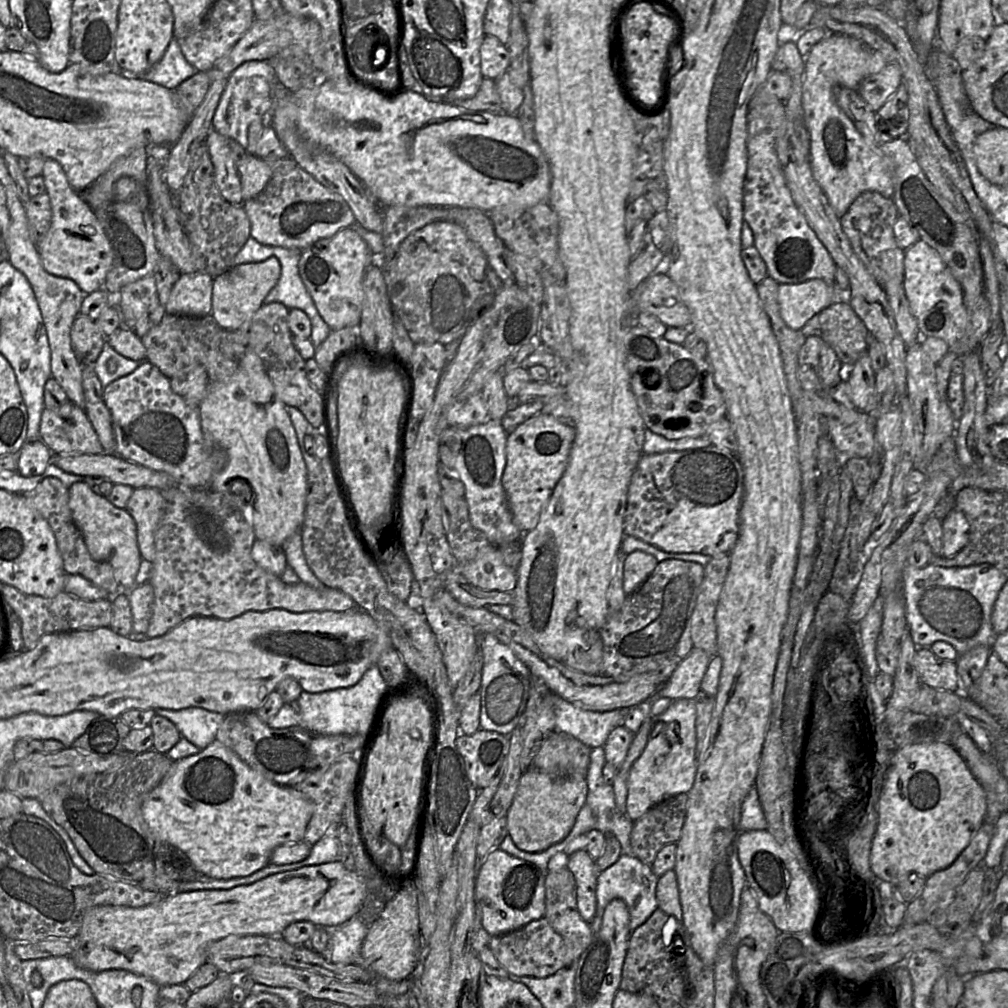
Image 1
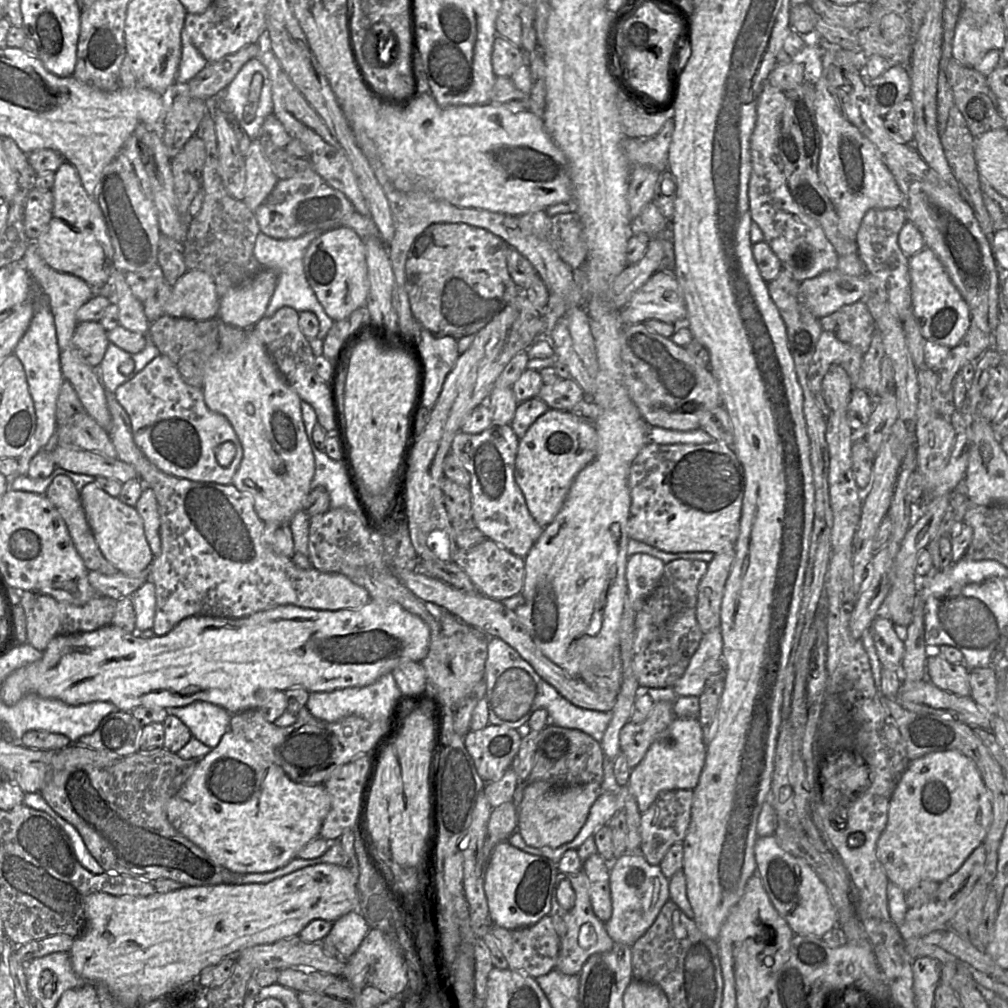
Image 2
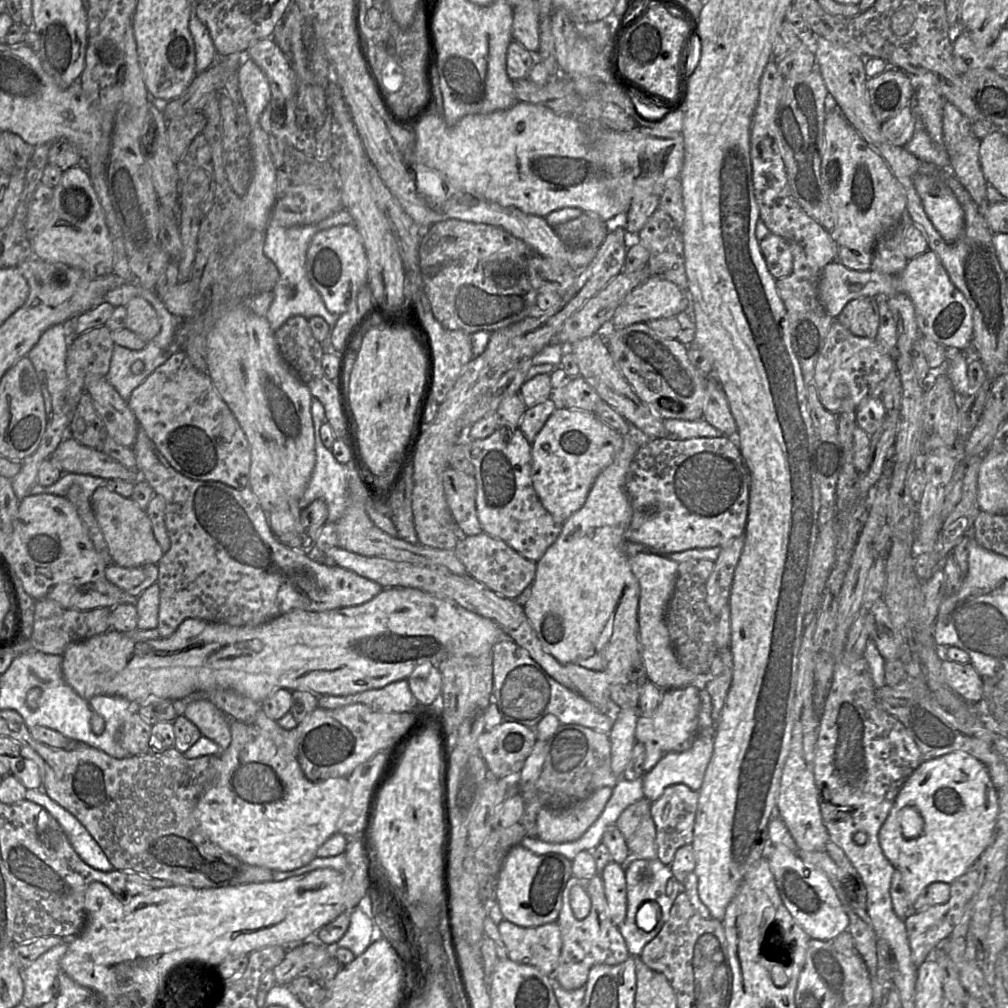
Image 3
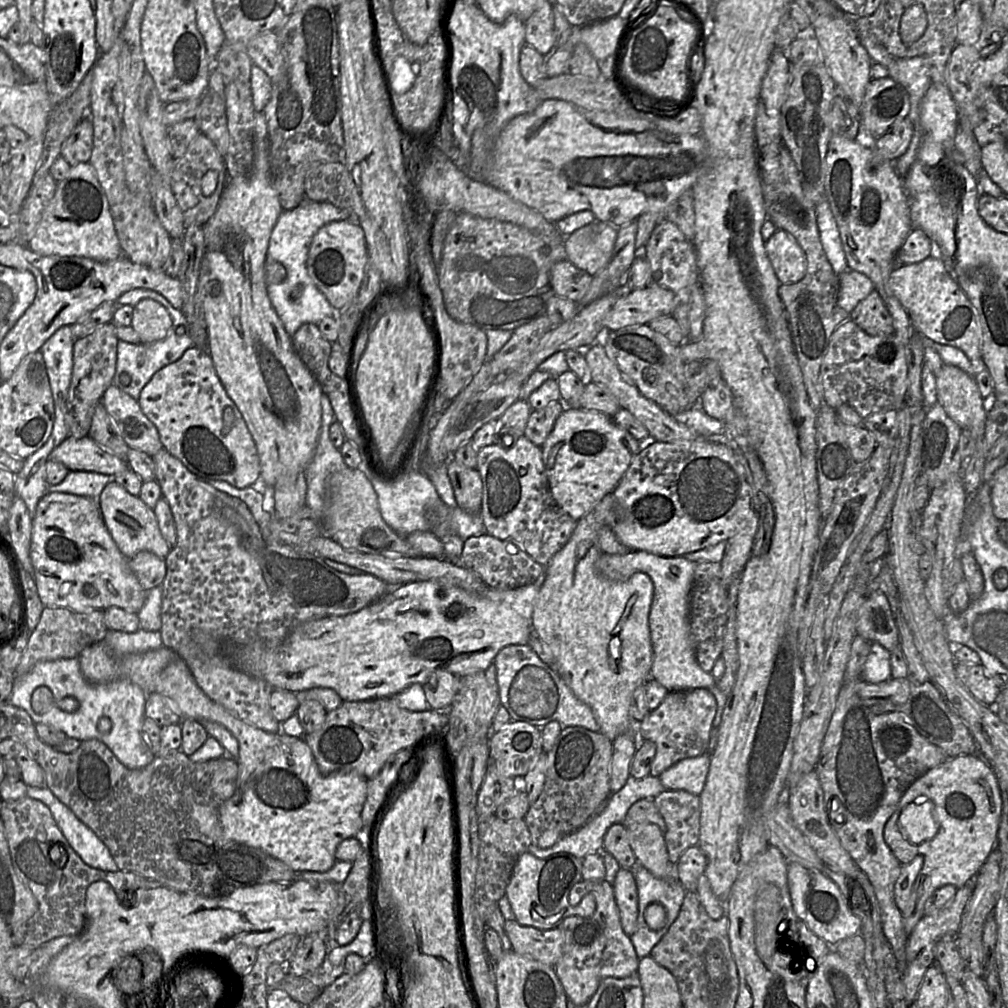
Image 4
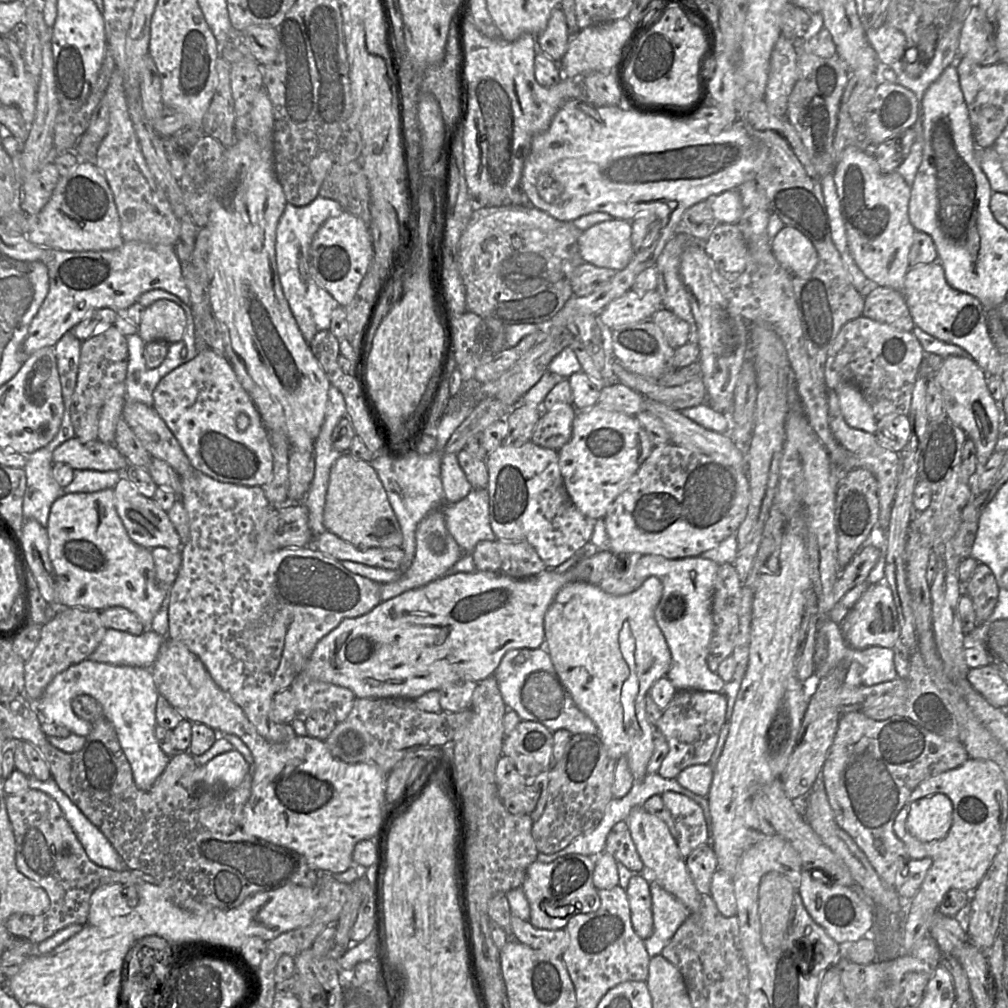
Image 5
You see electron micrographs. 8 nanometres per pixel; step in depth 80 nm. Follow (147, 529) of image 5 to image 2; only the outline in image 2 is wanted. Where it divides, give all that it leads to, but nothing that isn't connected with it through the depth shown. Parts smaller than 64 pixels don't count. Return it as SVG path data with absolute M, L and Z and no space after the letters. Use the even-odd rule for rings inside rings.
M94 482L85 485L80 496L87 521L103 556L118 573L130 577L147 575L155 557L145 536L143 520L136 509L124 504L118 497L110 496Z

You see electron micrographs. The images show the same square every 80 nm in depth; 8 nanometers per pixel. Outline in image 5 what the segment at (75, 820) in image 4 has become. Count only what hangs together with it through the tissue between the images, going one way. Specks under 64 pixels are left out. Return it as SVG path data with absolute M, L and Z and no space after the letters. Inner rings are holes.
M30 776L28 782L29 789L39 790L58 803L92 862L114 871L124 871L127 869L124 861L108 838L69 799L52 778L40 781Z

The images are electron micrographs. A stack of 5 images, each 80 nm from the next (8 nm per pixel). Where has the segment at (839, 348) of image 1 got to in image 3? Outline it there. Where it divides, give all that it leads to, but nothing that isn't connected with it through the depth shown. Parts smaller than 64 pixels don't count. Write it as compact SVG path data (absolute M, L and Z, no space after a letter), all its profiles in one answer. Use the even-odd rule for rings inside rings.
M877 297L849 302L835 320L856 336L875 339L880 323Z

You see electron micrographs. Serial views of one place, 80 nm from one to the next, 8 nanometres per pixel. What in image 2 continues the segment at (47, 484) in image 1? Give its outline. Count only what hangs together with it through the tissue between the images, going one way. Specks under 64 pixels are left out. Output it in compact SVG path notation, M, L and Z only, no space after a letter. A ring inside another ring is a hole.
M63 475L56 476L45 496L63 517L74 546L89 572L113 575L117 569L103 556L87 521L80 492L73 481Z

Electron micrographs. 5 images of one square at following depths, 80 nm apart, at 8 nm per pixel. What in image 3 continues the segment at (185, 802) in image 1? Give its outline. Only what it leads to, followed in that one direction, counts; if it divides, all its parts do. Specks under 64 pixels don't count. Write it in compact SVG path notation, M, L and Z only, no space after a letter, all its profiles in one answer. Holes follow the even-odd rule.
M230 721L231 743L219 754L221 769L215 783L199 798L196 805L196 819L200 831L214 844L235 856L240 861L254 866L264 867L274 872L291 871L309 864L317 857L319 847L337 833L337 822L350 801L351 789L346 777L329 778L322 782L308 780L295 756L284 745L277 745L270 736L255 727L239 721Z

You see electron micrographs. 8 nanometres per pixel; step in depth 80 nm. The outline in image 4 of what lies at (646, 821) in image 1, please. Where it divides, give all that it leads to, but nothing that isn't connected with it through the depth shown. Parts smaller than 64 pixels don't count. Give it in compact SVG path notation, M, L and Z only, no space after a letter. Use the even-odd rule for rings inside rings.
M665 790L653 800L665 822L664 838L669 860L676 863L688 848L699 842L701 812L699 796L684 790Z

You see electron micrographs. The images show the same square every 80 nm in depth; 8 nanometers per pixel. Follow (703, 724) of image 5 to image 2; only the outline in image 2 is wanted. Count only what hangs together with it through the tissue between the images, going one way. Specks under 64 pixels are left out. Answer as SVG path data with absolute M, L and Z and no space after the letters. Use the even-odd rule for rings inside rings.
M659 701L650 715L639 724L628 722L620 732L621 754L625 755L632 768L644 758L649 747L657 740L667 739L667 729L676 717L674 702Z

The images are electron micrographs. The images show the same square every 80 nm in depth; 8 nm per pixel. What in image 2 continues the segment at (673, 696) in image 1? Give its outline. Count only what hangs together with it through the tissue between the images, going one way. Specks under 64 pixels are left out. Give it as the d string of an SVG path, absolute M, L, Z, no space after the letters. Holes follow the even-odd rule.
M720 627L705 633L683 676L672 686L677 697L700 697L711 675L711 669L722 655Z

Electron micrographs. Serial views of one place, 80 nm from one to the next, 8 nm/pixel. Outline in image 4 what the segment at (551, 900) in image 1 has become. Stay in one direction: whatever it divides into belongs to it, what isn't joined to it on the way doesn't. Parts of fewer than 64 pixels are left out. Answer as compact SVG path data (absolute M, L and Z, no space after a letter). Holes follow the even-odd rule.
M605 880L586 883L587 891L595 898L595 912L589 917L568 915L562 919L558 928L564 936L563 950L554 966L568 999L576 1005L585 1006L603 979L625 978L637 973L640 960L630 936L621 926L612 884Z

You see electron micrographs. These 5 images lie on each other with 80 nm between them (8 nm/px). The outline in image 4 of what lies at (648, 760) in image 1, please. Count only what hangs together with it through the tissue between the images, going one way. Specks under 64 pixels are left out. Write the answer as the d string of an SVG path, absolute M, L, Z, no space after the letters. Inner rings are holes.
M710 754L683 759L663 773L658 778L667 790L684 790L699 796L703 791L710 767Z

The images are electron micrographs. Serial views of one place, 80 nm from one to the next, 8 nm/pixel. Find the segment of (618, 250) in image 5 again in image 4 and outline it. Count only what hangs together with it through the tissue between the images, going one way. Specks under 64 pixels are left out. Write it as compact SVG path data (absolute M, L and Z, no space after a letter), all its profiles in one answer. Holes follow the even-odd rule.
M594 221L564 236L567 260L591 275L602 270L613 256L619 227Z

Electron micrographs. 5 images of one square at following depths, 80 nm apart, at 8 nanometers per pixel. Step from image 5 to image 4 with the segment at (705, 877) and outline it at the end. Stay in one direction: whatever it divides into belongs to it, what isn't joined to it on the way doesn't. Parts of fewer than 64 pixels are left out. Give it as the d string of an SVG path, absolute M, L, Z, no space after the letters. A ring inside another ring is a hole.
M698 845L688 848L676 862L677 880L687 892L695 892L707 862L706 855Z

